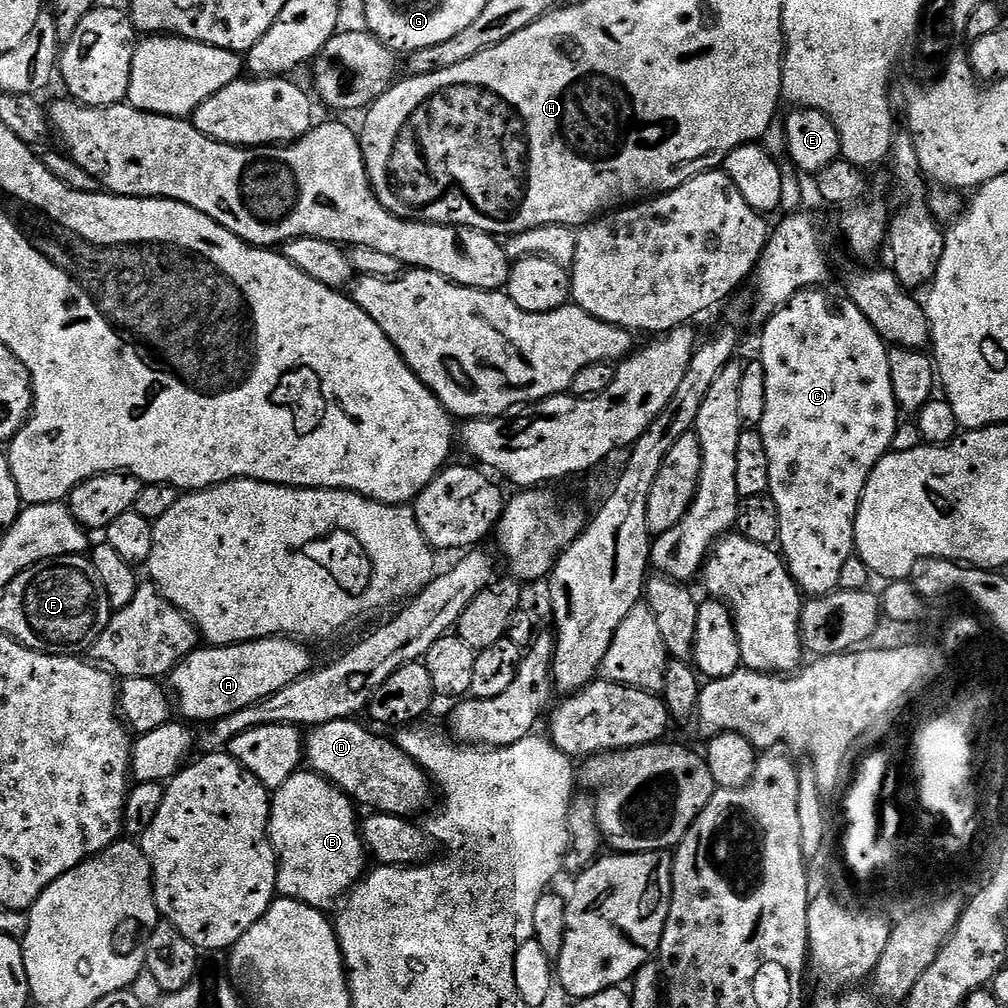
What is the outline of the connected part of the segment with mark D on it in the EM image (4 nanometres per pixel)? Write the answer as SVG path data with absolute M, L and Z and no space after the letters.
M359 719L339 720L338 722L326 722L311 729L306 736L306 764L319 776L324 776L334 786L338 786L357 805L365 804L368 810L406 816L419 817L419 812L427 806L434 796L434 784L429 773L416 760L412 760L401 750L395 739L379 736L368 728L360 725Z

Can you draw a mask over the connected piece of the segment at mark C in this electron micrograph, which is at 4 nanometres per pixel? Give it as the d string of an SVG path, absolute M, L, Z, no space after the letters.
M824 290L800 292L784 307L776 309L763 325L765 328L760 336L760 353L758 353L760 365L763 366L766 374L766 414L762 414L762 422L758 430L766 442L766 455L770 457L768 490L774 498L774 506L778 506L778 522L780 523L778 548L787 563L792 581L803 585L804 580L816 580L813 584L803 585L803 595L808 598L830 595L838 588L836 580L842 575L842 565L846 562L846 558L850 558L856 551L856 515L860 499L866 490L866 482L874 466L878 466L880 459L888 455L894 438L894 430L902 416L900 409L896 406L894 386L890 382L889 345L885 344L884 339L876 333L874 326L866 322L858 306L850 302L835 304L826 293L820 291Z

